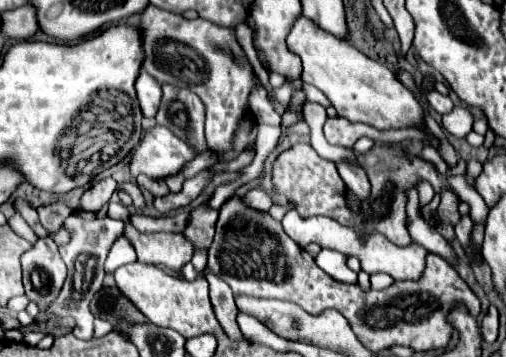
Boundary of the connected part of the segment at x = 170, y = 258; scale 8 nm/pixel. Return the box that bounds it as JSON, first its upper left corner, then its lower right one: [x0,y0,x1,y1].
[107,204,193,272]

